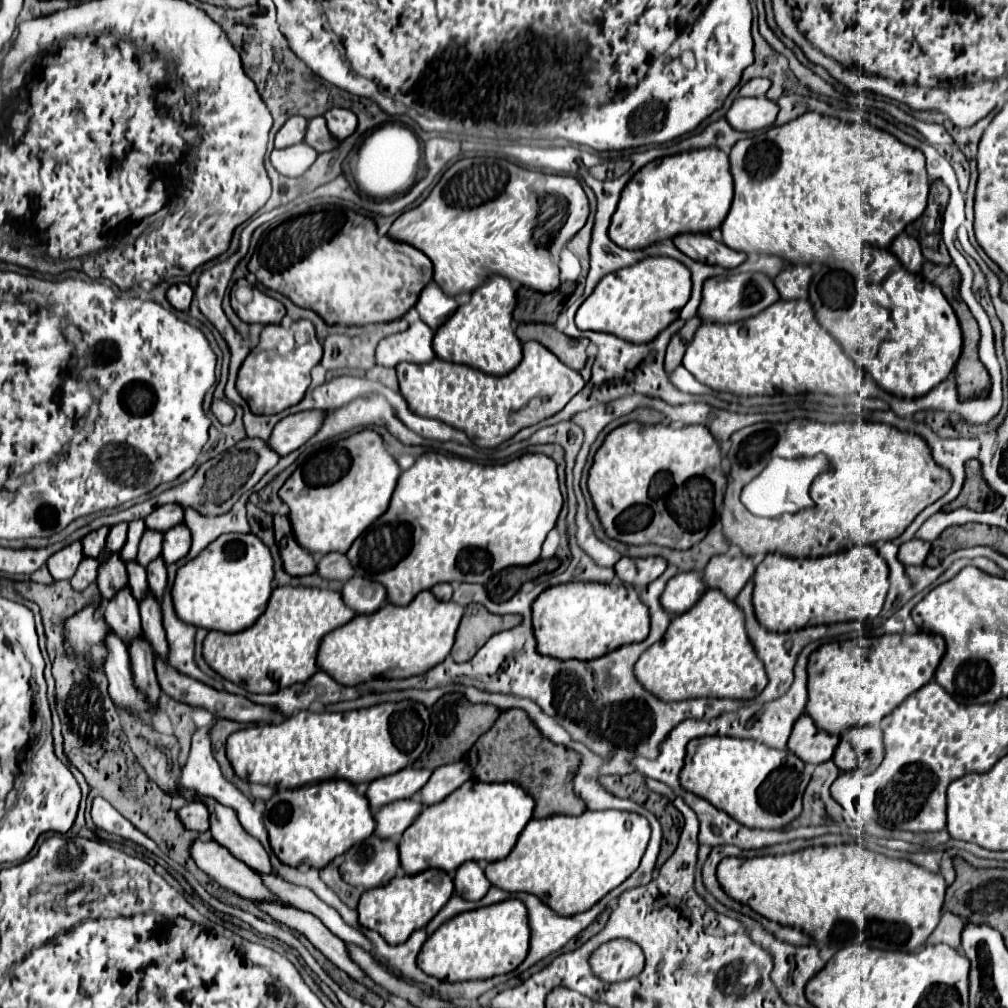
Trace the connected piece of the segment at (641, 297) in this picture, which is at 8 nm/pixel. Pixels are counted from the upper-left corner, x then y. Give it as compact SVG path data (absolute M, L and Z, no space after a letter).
M668 256L644 258L634 266L606 274L594 292L582 302L576 312L578 330L598 330L620 336L628 342L652 342L668 324L678 318L678 312L690 298L690 270Z

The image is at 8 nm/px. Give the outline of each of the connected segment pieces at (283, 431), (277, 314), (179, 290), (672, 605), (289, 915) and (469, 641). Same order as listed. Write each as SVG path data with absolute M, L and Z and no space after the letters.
M316 408L286 416L284 420L280 420L274 426L274 432L272 432L268 444L280 456L286 456L286 454L294 452L296 448L300 448L306 440L310 440L320 430L324 418L326 418L326 412L318 412Z
M252 288L252 292L254 292L254 298L248 304L240 304L234 294L230 296L232 308L238 314L238 318L244 320L246 324L254 324L254 322L258 322L258 324L280 324L282 316L286 314L286 308L278 300L260 292L258 288Z
M174 284L174 286L170 286L168 292L166 292L168 302L170 302L176 310L180 310L180 312L186 312L186 310L190 308L192 296L194 296L194 292L192 292L192 288L190 288L188 284Z
M680 572L666 584L662 592L662 608L666 608L666 612L672 612L674 616L684 614L700 600L706 590L708 588L704 586L698 572Z
M254 902L258 908L262 908L262 912L266 912L270 918L282 922L284 926L304 934L328 960L332 960L338 968L342 968L344 972L348 972L352 978L364 976L364 982L374 986L374 982L358 968L358 964L354 964L348 956L346 946L342 944L342 940L338 940L338 936L334 936L314 914L286 906L286 904L258 904Z
M468 604L460 620L460 628L456 632L456 642L450 652L450 658L454 662L470 660L492 634L510 630L518 626L520 620L520 616L490 614L482 604Z

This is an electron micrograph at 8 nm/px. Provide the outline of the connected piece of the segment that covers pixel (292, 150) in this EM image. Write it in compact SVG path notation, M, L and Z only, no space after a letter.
M300 142L300 144L294 144L294 146L288 146L288 148L282 148L282 150L272 150L272 166L284 174L284 176L290 176L290 178L296 178L296 176L302 176L316 160L318 152L308 146L306 142Z

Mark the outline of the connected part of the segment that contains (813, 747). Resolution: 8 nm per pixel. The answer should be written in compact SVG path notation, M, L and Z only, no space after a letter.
M802 714L792 728L788 750L794 752L806 764L822 764L832 758L838 740L840 736L818 730L812 718L808 714Z

